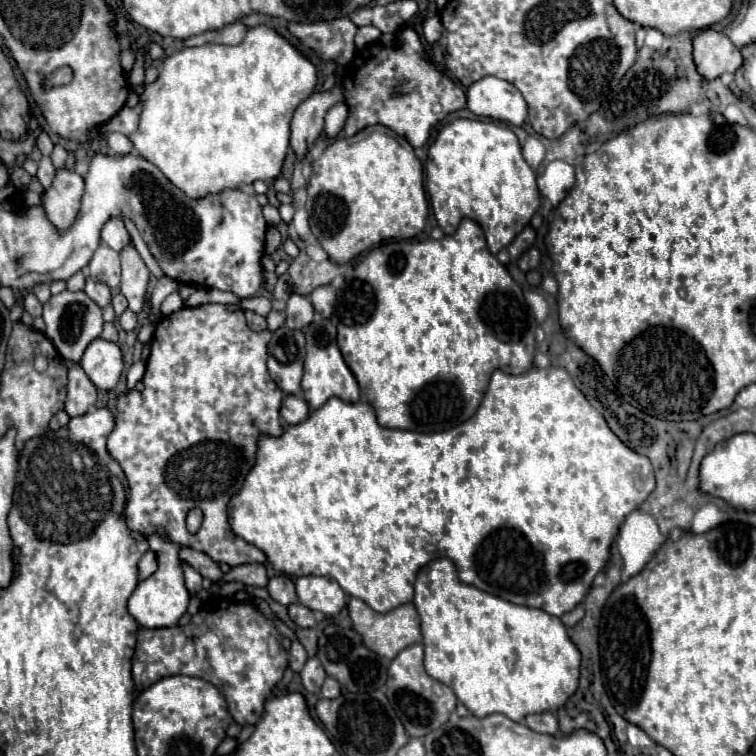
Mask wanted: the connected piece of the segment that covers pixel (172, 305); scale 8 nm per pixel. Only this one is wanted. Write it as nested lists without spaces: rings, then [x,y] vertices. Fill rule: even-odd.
[[[173,291],[173,293],[163,301],[163,305],[161,305],[161,313],[163,313],[163,315],[169,315],[169,313],[181,309],[181,307],[183,307],[183,297],[181,297],[179,291]]]

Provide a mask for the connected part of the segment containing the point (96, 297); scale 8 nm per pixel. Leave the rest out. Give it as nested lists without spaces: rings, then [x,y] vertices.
[[[87,279],[87,285],[85,285],[85,293],[101,307],[105,309],[109,303],[111,303],[111,289],[103,283],[95,283],[93,279]]]

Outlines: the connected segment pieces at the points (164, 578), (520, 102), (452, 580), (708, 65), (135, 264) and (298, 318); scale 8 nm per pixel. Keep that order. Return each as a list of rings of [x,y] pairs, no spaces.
[[[153,533],[153,537],[149,537],[149,547],[157,553],[159,569],[151,577],[139,581],[137,589],[129,599],[129,613],[135,617],[135,621],[141,627],[149,627],[149,629],[173,627],[179,623],[181,615],[187,611],[187,605],[189,605],[189,591],[185,589],[183,571],[179,565],[179,551],[183,547],[173,545],[173,541],[165,541],[161,533]]]
[[[483,77],[475,81],[471,87],[467,87],[467,109],[479,117],[491,117],[495,121],[503,121],[511,125],[523,125],[527,117],[527,103],[523,95],[511,83],[497,77]]]
[[[435,559],[419,569],[413,605],[421,617],[425,671],[451,687],[475,717],[483,719],[493,713],[503,713],[513,721],[523,721],[531,713],[557,713],[577,691],[581,653],[569,639],[563,621],[543,609],[513,605],[473,585],[465,585],[457,577],[453,561]]]
[[[705,29],[693,39],[693,59],[699,67],[697,71],[705,79],[717,79],[723,73],[735,73],[743,63],[743,55],[733,41],[725,33],[713,29]]]
[[[133,245],[121,251],[121,271],[121,293],[127,297],[129,309],[133,313],[141,313],[147,301],[149,271]]]
[[[293,293],[287,301],[287,327],[289,329],[297,329],[301,331],[305,325],[309,325],[309,321],[313,321],[313,305],[309,303],[307,297]]]

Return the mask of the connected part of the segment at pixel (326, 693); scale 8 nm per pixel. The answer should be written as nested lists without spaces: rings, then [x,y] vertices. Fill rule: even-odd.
[[[327,677],[327,679],[325,679],[325,685],[321,687],[321,697],[325,697],[325,699],[335,699],[335,697],[339,697],[339,693],[341,693],[341,687],[339,687],[337,679]]]

